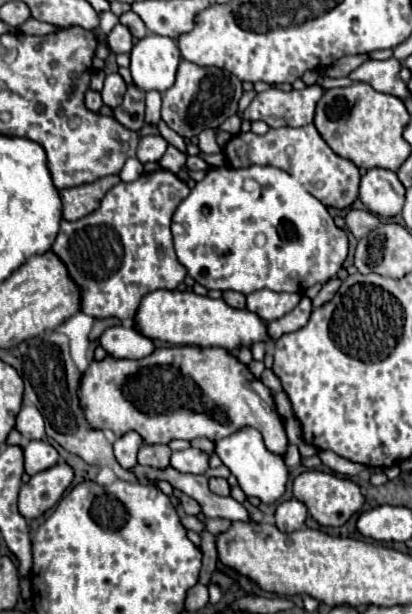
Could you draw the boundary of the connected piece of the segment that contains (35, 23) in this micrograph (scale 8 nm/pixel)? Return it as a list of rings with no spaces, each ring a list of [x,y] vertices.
[[[30,17],[28,21],[24,21],[24,23],[18,27],[18,31],[20,31],[20,33],[26,33],[26,35],[46,35],[46,33],[52,33],[52,31],[56,31],[56,29],[58,29],[58,27],[48,25],[48,23],[42,23],[42,21],[34,19],[34,17]]]

